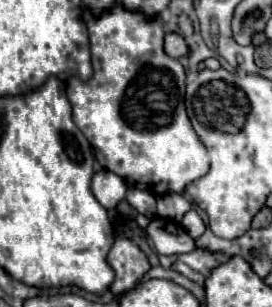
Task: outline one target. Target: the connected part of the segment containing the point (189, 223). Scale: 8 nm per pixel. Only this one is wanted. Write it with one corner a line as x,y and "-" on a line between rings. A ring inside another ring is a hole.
190,209
190,211
182,217
182,227
184,227
194,239
198,239
198,237
206,231
204,221
200,219
200,215
198,215
194,209

